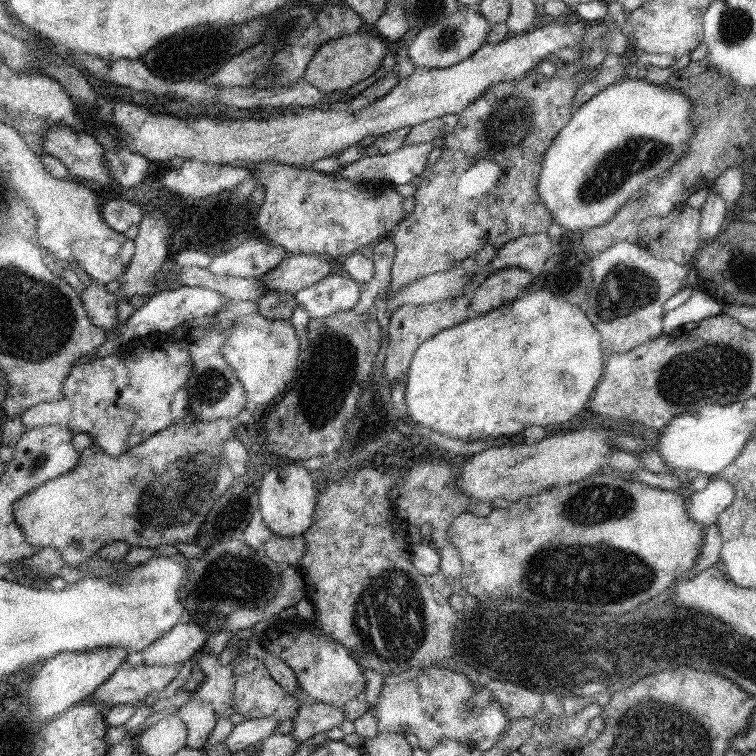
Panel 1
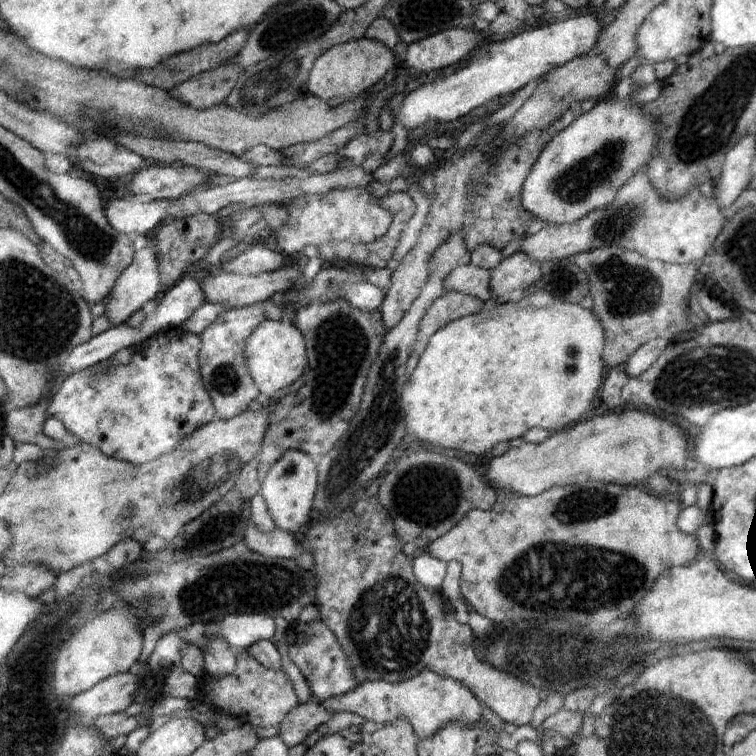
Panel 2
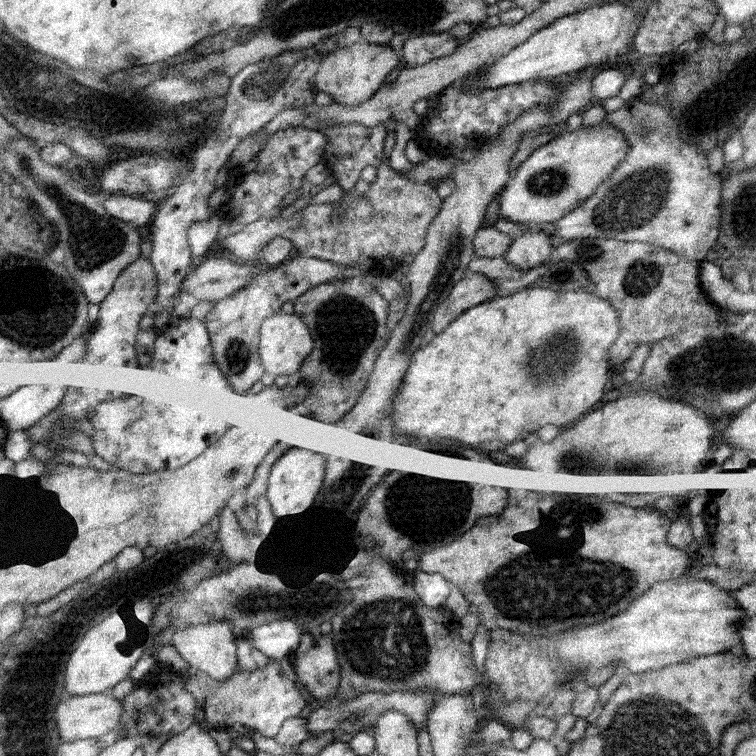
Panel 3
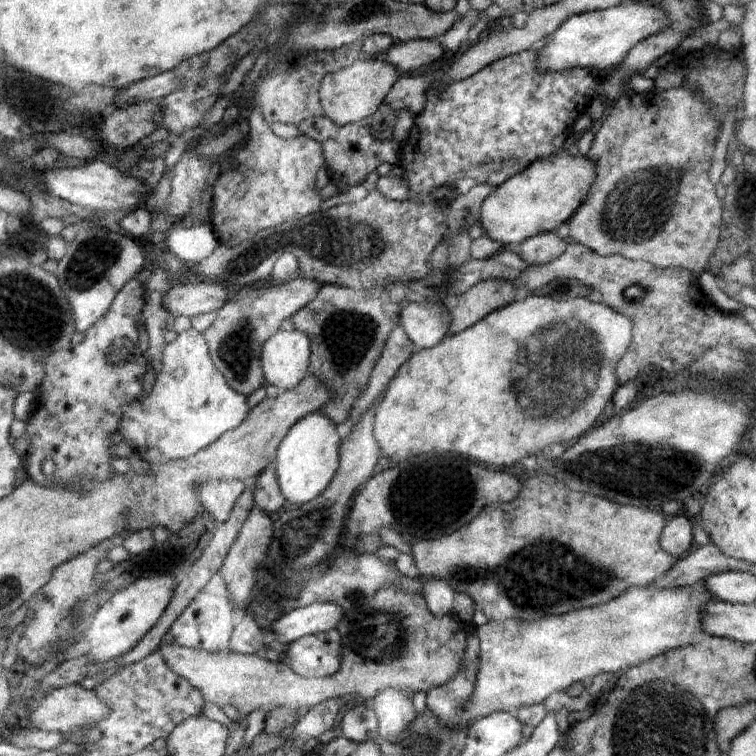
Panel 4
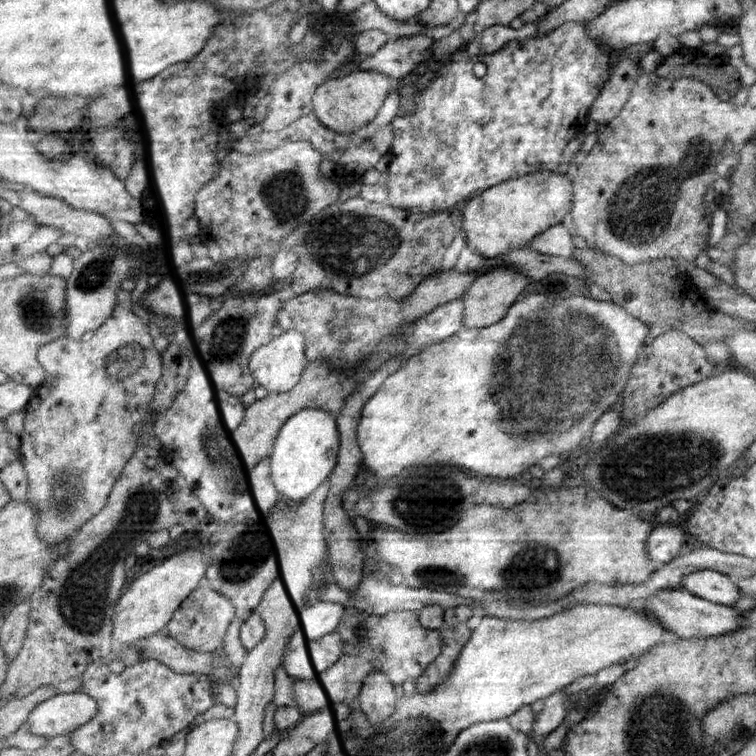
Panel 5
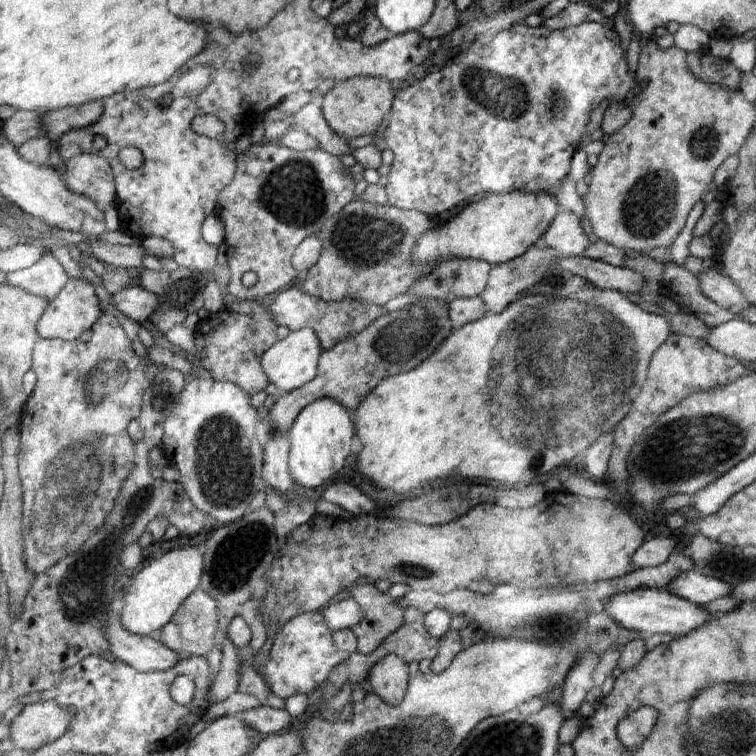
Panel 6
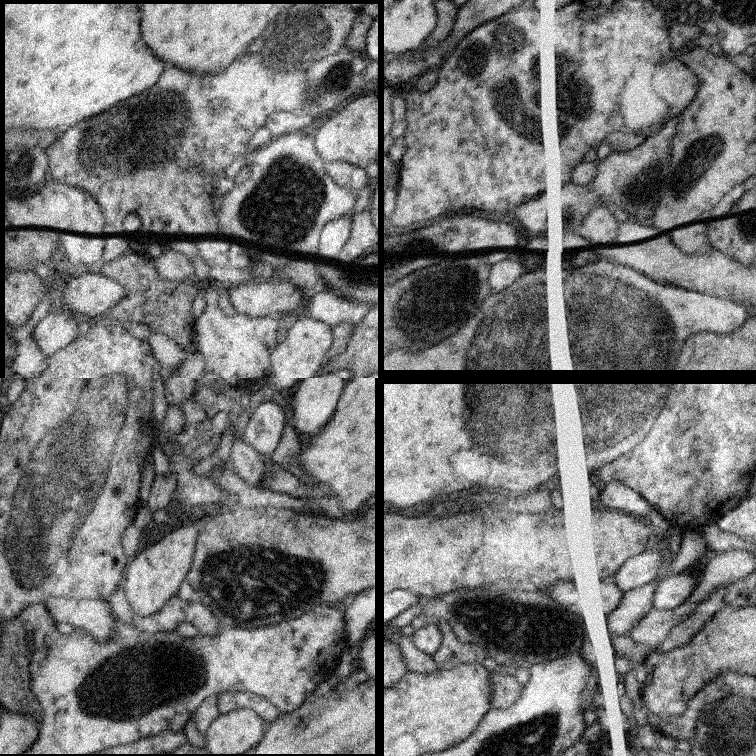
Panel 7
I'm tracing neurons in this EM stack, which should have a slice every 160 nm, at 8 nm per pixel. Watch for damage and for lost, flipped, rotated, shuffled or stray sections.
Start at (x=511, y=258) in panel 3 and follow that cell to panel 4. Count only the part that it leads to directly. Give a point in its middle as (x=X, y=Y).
(x=542, y=249)

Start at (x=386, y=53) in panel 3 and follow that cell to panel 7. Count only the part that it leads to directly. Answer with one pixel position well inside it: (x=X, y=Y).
(x=356, y=135)

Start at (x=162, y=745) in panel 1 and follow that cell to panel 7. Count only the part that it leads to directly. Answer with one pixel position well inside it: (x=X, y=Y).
(x=231, y=735)

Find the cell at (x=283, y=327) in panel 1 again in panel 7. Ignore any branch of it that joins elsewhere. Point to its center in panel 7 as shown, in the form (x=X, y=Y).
(x=296, y=362)

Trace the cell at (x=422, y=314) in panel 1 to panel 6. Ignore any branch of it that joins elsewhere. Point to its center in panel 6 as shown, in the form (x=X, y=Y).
(x=506, y=280)

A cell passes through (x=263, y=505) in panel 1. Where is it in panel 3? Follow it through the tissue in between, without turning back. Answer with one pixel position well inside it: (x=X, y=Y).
(x=295, y=480)

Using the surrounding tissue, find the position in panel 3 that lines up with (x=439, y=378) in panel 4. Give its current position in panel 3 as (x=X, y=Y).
(x=440, y=369)

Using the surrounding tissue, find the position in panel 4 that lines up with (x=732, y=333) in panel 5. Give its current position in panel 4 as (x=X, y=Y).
(x=734, y=332)

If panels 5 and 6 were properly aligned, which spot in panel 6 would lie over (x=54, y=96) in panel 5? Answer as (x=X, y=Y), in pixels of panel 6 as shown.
(x=40, y=100)

